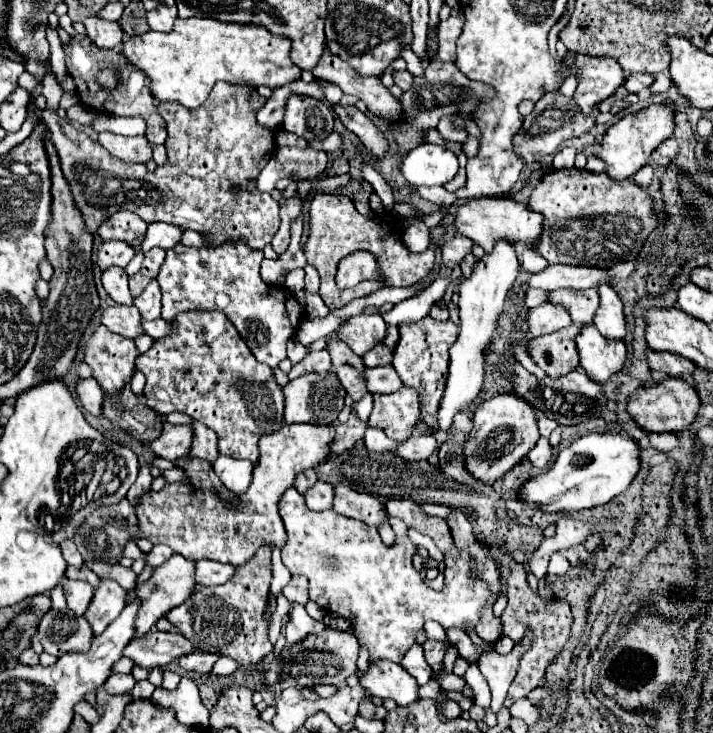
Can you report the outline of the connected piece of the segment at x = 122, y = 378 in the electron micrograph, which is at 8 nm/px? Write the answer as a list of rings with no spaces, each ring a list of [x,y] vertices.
[[[100,325],[86,343],[84,361],[92,367],[94,377],[102,385],[102,389],[110,395],[116,395],[116,391],[120,391],[120,387],[126,387],[132,381],[132,375],[136,373],[136,365],[134,365],[136,357],[138,357],[138,349],[132,339],[124,339],[122,335],[116,335],[112,331],[108,331],[104,325]]]

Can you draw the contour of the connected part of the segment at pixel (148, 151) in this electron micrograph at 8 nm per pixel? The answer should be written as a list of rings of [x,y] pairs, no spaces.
[[[104,131],[98,135],[98,143],[128,165],[148,163],[152,159],[152,147],[146,137],[124,137]]]

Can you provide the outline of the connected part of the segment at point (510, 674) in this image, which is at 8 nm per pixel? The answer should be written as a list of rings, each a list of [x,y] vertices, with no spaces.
[[[528,629],[526,635],[522,637],[522,641],[518,641],[508,655],[498,655],[496,651],[480,655],[478,669],[480,669],[480,673],[486,677],[486,681],[490,685],[490,691],[492,691],[490,709],[494,713],[498,713],[500,707],[504,705],[508,687],[514,681],[516,671],[518,671],[518,663],[520,663],[522,655],[530,649],[532,641],[534,641],[534,633]]]

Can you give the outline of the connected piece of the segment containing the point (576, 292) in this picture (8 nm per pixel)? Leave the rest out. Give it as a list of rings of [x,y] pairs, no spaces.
[[[556,289],[550,291],[550,301],[568,309],[574,323],[594,323],[596,307],[600,307],[600,295],[596,289]]]

